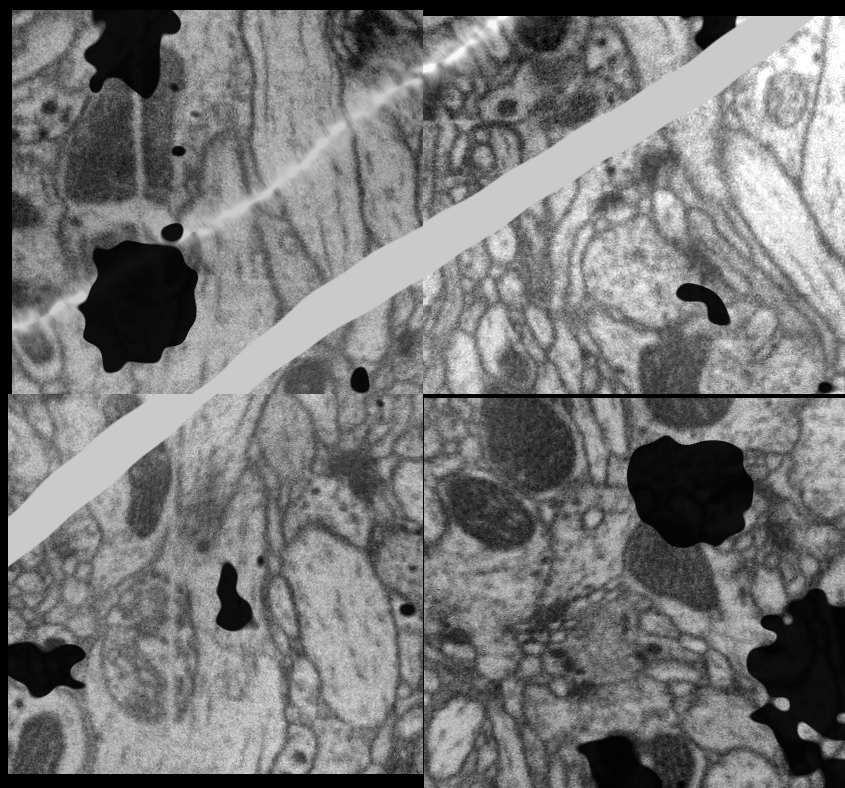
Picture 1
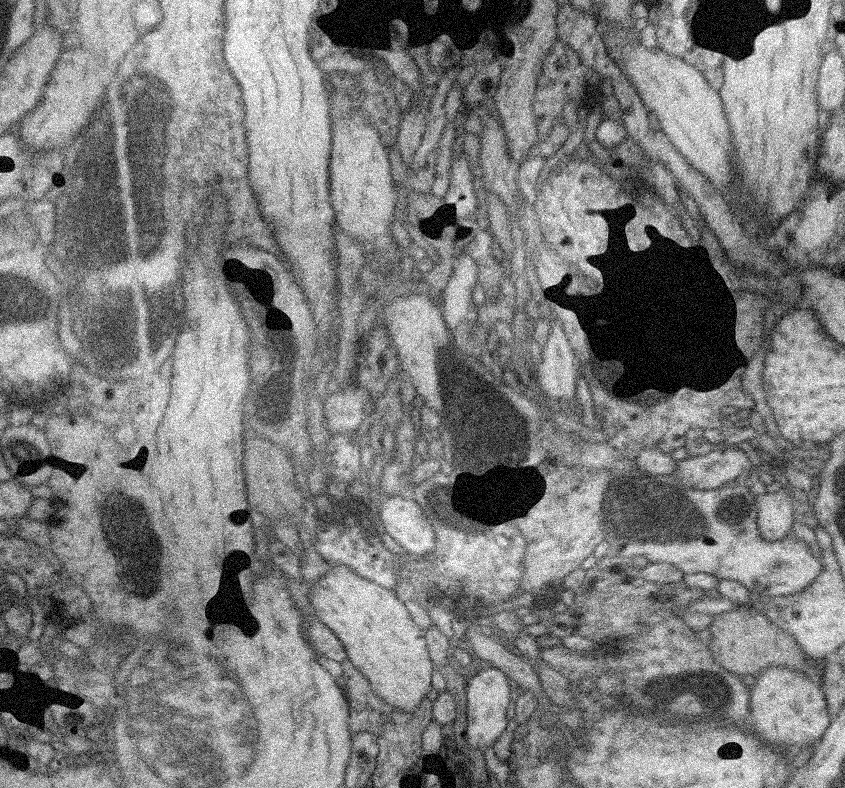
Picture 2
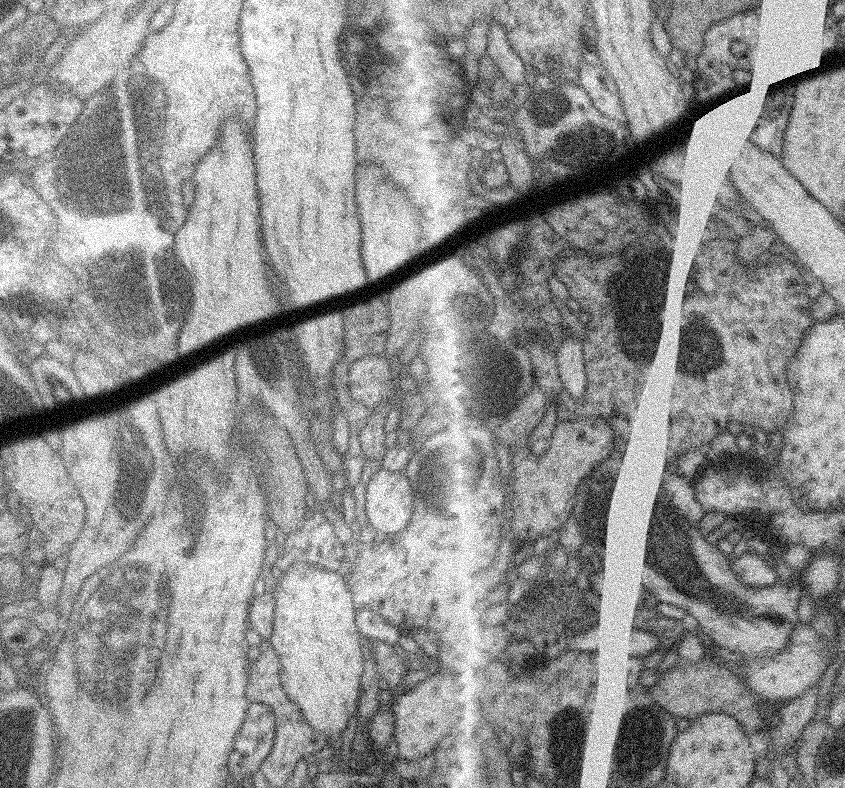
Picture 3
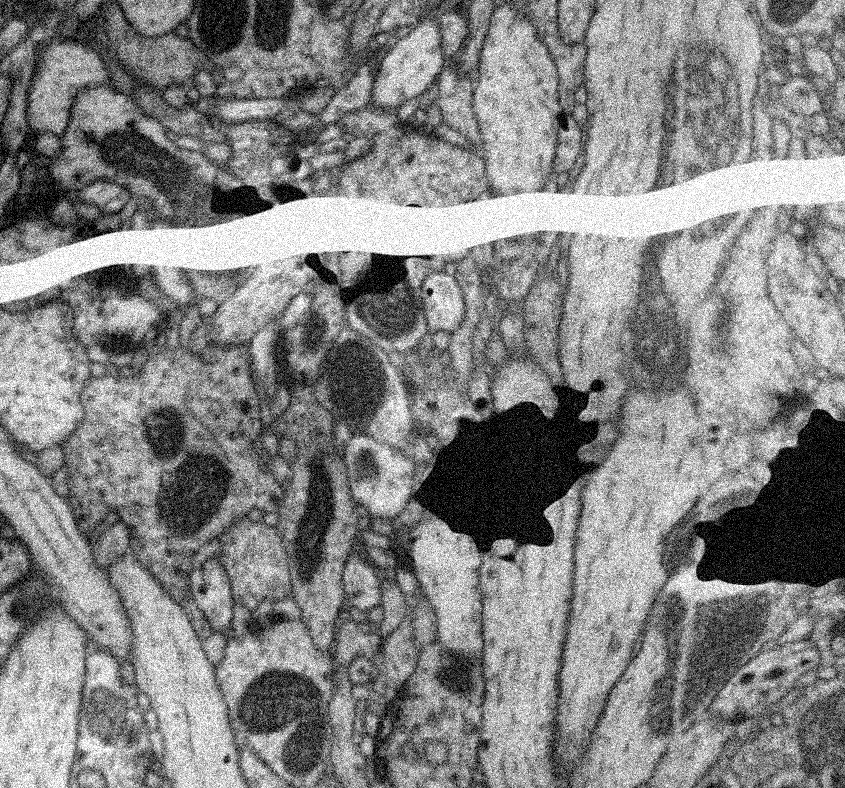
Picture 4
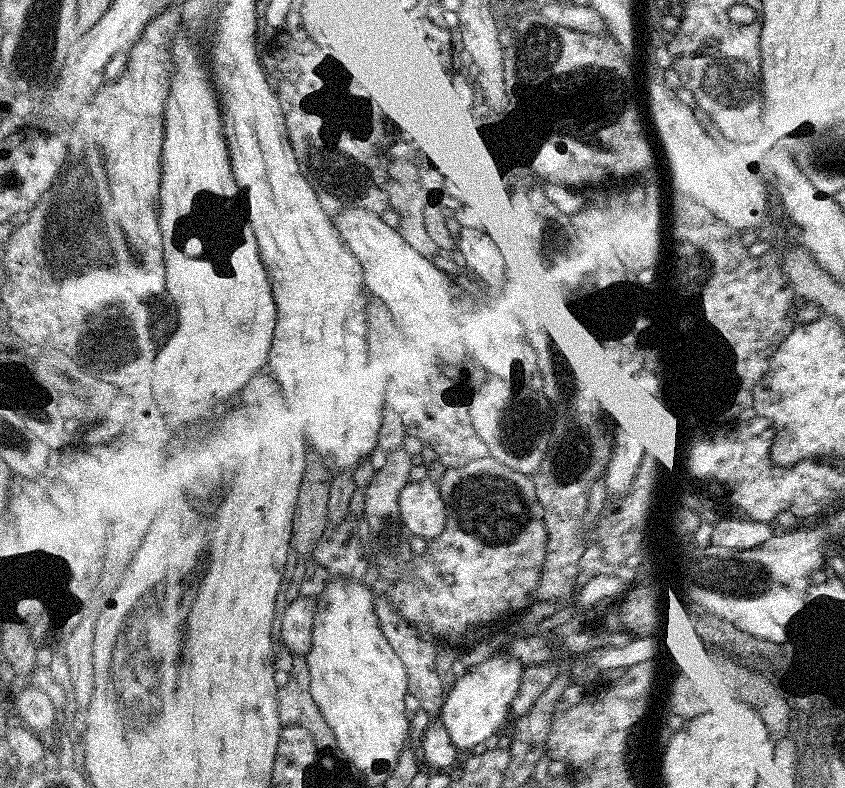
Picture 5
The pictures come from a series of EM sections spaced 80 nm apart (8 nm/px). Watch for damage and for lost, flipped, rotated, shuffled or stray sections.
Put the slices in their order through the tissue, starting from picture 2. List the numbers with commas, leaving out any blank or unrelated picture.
2, 1, 3, 4, 5

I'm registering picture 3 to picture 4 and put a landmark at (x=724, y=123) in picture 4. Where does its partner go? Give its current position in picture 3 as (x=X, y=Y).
(x=100, y=618)

